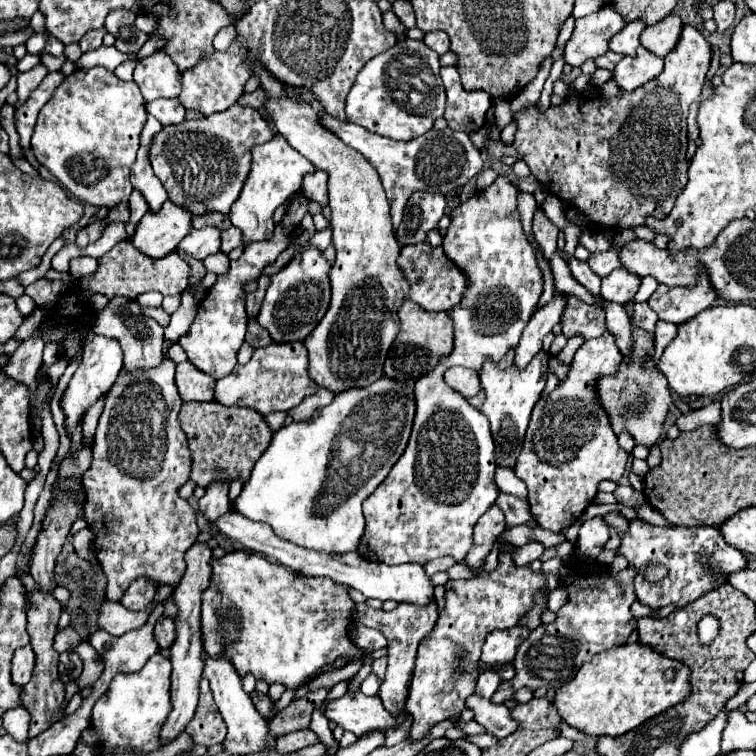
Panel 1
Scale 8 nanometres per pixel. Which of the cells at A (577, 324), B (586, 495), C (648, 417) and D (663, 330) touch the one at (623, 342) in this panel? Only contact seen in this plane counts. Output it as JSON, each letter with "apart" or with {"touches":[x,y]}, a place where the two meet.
{"A":{"touches":[604,317]},"B":{"touches":[616,344]},"C":{"touches":[632,341]},"D":"apart"}

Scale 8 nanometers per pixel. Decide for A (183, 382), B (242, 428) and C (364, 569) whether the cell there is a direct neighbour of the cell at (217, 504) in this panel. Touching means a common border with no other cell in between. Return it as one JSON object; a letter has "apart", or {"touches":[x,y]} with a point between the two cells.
{"A":"apart","B":{"touches":[217,481]},"C":{"touches":[221,515]}}

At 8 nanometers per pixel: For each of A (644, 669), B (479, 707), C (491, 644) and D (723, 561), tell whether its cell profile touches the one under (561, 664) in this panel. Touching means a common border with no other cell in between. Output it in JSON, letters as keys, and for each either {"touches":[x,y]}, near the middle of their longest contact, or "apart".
{"A":{"touches":[587,661]},"B":{"touches":[496,702]},"C":{"touches":[518,646]},"D":{"touches":[634,580]}}

